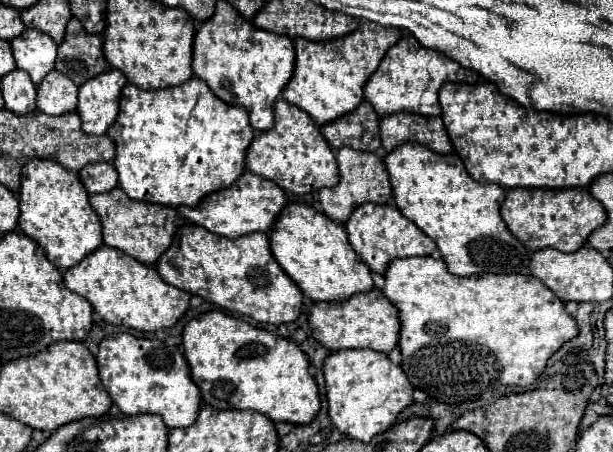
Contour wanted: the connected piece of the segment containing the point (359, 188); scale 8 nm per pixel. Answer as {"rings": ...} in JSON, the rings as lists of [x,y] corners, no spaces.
{"rings":[[[342,147],[338,151],[338,169],[340,169],[340,183],[330,189],[320,189],[320,203],[324,207],[324,215],[332,221],[346,223],[350,213],[362,203],[378,203],[386,205],[392,201],[392,185],[388,179],[388,171],[384,159],[378,153],[368,151],[354,151],[350,147]]]}

